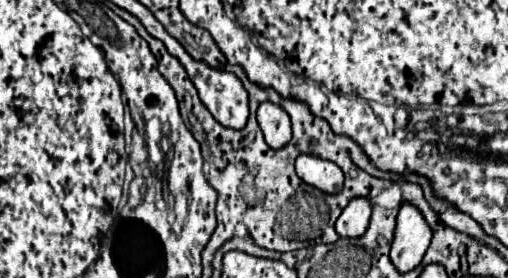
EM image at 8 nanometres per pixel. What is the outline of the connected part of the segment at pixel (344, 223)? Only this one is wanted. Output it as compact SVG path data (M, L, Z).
M353 198L347 208L341 212L335 230L339 236L347 236L347 238L359 238L365 234L367 226L369 226L369 218L371 218L371 208L373 202L369 198Z

